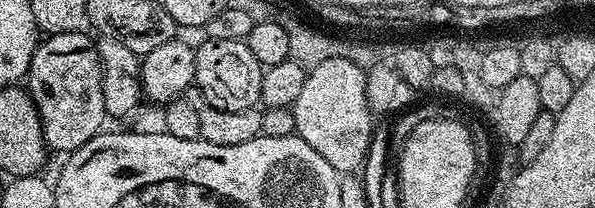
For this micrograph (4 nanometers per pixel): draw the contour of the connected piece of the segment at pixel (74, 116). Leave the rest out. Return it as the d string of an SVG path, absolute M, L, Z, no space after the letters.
M52 33L39 44L38 50L32 55L32 63L28 74L28 92L38 109L38 118L42 121L42 130L47 150L54 149L61 155L75 153L84 143L88 143L103 132L107 124L106 108L104 107L104 91L102 90L102 64L98 58L98 46L93 40L81 33Z

